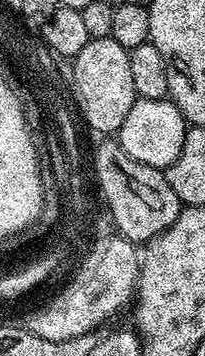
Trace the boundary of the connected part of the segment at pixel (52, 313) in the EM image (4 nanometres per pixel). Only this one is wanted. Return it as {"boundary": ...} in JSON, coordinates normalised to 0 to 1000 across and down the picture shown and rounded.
{"boundary":[[[605,669],[595,677],[498,677],[459,711],[439,711],[439,733],[400,744],[400,767],[380,767],[380,789],[317,792],[302,815],[229,857],[166,868],[117,899],[117,919],[146,935],[195,941],[215,952],[371,952],[390,941],[493,927],[493,913],[532,890],[556,890],[595,865],[639,854],[673,798],[683,711],[659,680]]]}

